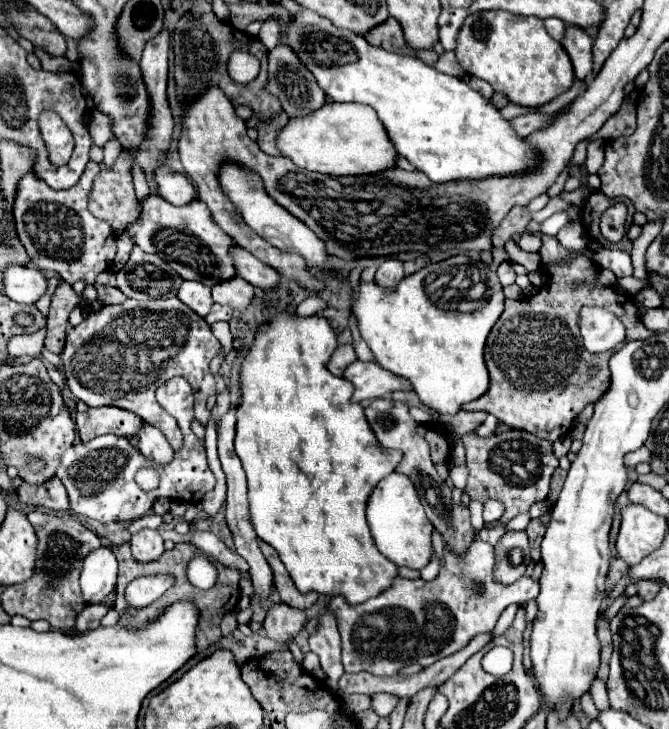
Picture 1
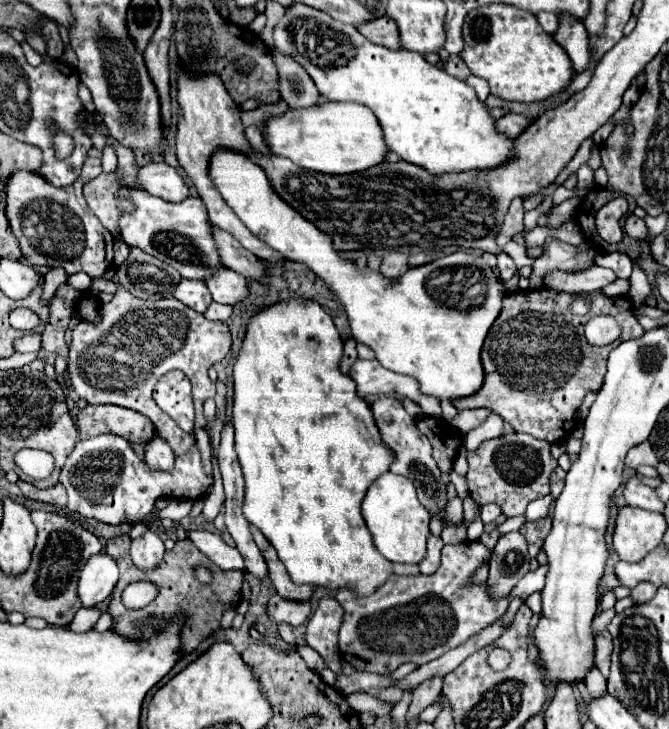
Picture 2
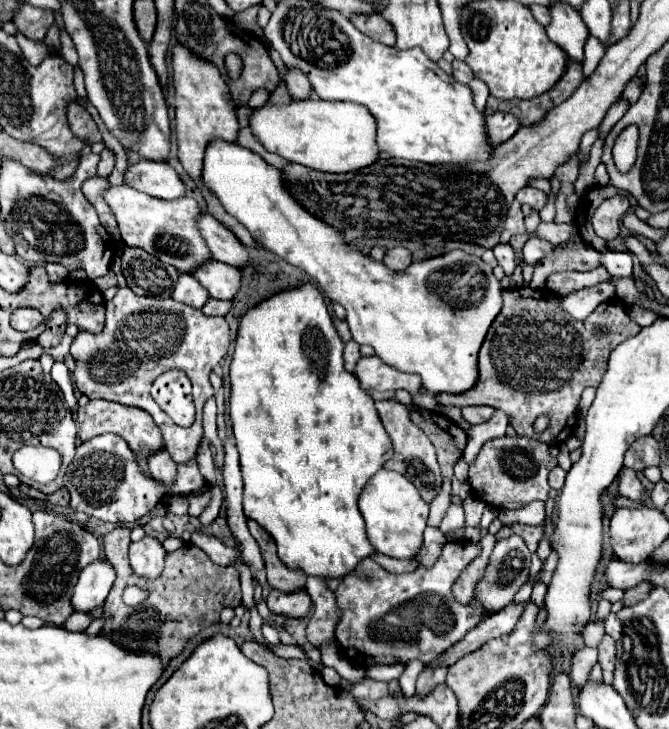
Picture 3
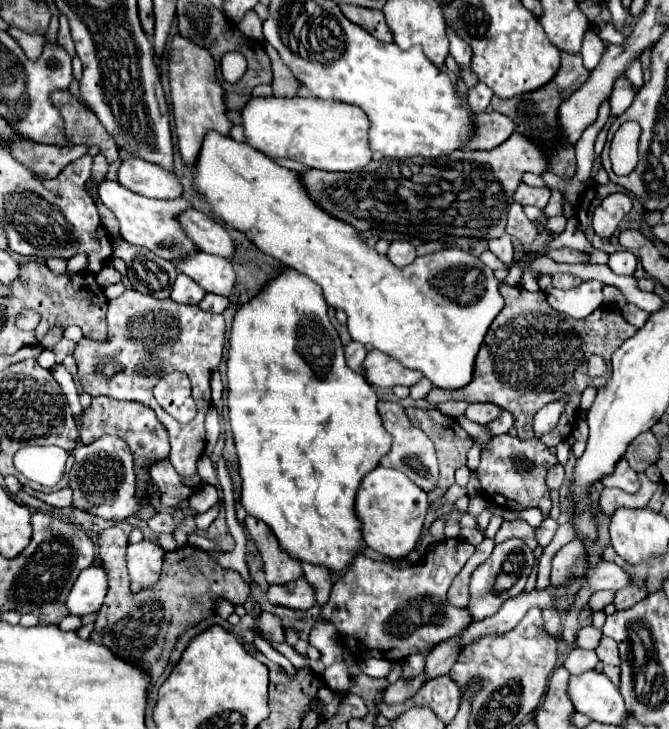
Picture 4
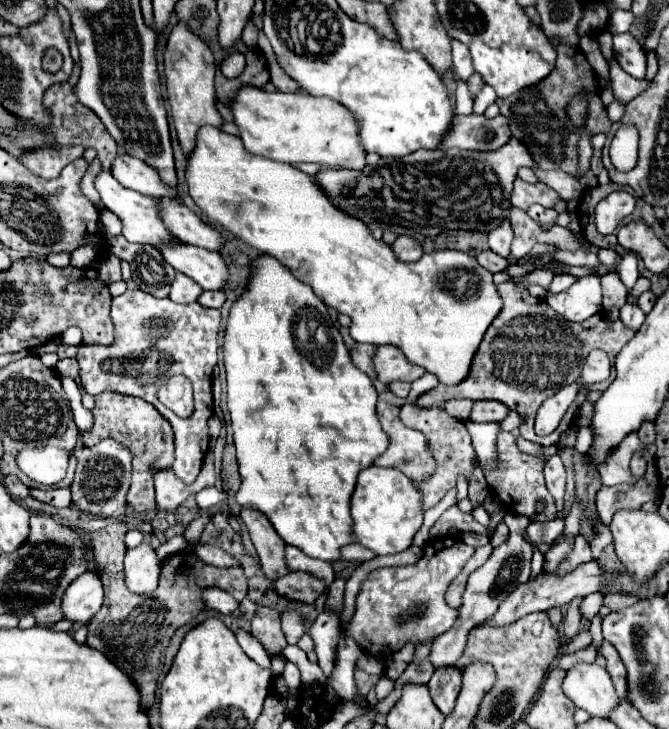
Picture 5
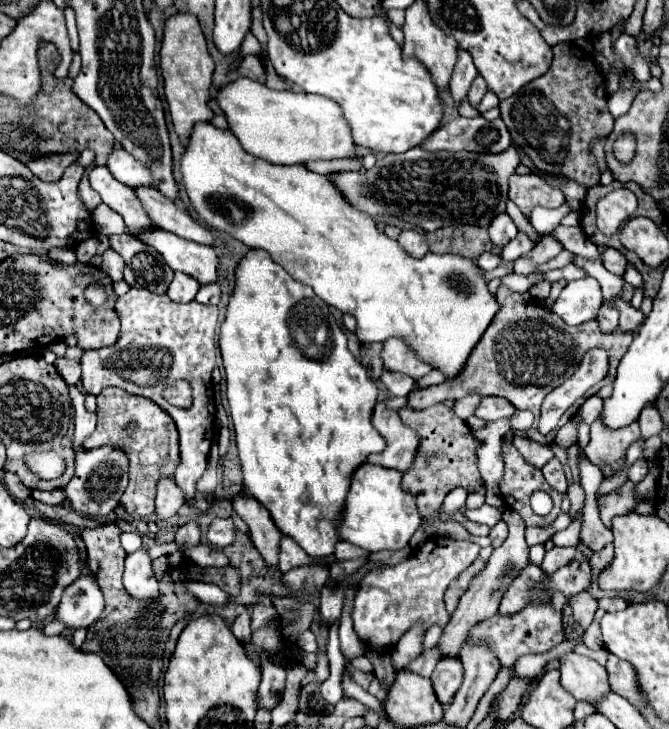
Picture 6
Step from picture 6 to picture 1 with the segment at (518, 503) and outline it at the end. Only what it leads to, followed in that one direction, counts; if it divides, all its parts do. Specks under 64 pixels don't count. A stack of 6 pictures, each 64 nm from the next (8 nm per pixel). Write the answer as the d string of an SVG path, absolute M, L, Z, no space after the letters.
M508 430L488 438L480 438L474 432L468 432L462 436L462 442L466 448L466 466L470 470L464 494L480 502L494 498L504 502L506 506L502 520L498 524L484 524L484 528L478 534L480 540L494 546L504 536L506 524L516 514L528 512L534 502L546 500L550 492L550 478L558 468L558 458L554 456L552 444L548 440L542 440L524 430Z

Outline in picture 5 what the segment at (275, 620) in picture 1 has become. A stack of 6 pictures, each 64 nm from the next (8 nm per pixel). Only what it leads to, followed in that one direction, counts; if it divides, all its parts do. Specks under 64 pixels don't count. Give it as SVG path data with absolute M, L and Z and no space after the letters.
M292 572L274 582L274 592L294 602L314 604L314 600L324 592L324 582L306 572Z

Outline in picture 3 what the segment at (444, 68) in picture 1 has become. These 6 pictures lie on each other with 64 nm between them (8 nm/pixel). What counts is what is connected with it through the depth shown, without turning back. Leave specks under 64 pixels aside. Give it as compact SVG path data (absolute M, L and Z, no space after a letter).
M454 60L454 62L452 62L452 76L454 76L458 82L464 82L464 84L468 84L468 82L474 78L470 66L468 66L466 62L462 62L462 60Z

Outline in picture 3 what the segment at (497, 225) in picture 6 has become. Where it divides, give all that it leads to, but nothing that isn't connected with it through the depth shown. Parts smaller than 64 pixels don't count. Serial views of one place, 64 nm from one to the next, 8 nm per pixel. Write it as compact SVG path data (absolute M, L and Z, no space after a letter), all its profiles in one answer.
M498 244L498 246L494 248L494 254L496 254L496 260L498 260L498 264L502 266L504 274L510 276L510 274L514 272L514 268L516 268L512 246L510 246L510 244Z

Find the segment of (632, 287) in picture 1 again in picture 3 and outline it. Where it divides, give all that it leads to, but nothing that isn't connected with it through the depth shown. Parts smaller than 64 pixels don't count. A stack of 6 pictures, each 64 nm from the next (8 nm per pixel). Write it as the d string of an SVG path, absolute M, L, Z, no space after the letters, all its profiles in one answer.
M612 282L598 284L594 288L584 288L578 292L572 292L568 296L562 296L560 306L576 320L584 320L590 316L590 312L604 300L612 298L616 294L616 286Z

